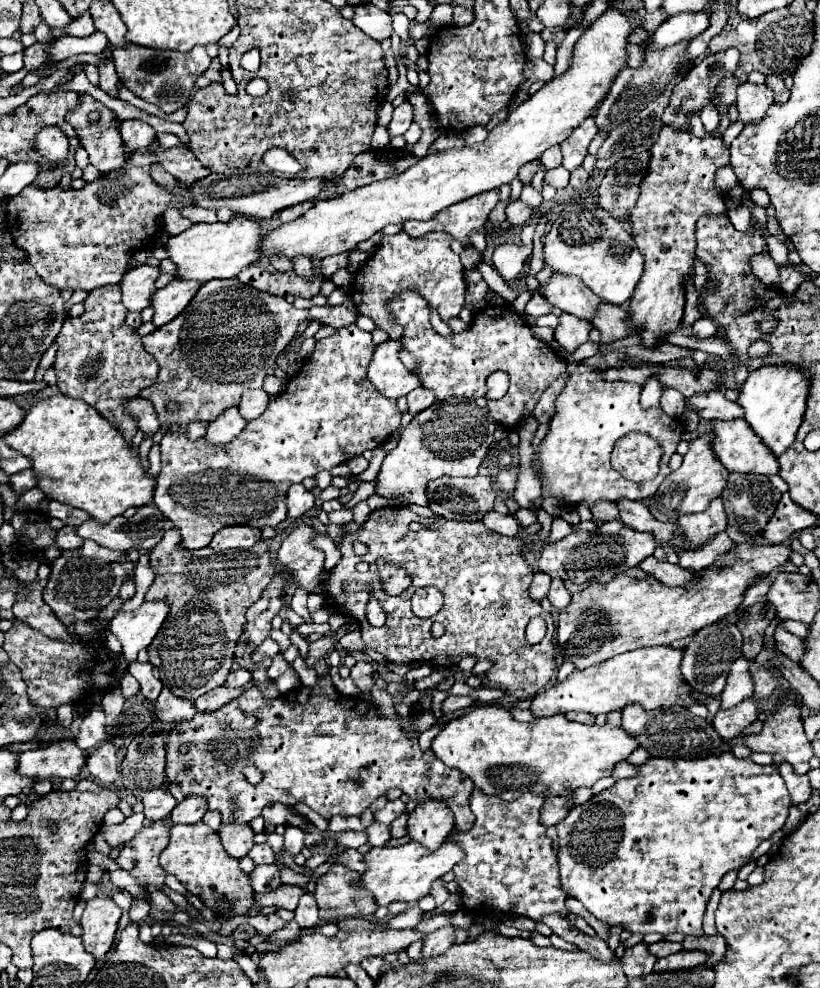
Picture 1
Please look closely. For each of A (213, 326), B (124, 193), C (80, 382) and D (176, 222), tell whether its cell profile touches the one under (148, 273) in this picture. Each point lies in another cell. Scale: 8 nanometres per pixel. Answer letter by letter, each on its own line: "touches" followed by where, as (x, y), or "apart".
A: apart
B: touches (121, 276)
C: touches (120, 299)
D: apart

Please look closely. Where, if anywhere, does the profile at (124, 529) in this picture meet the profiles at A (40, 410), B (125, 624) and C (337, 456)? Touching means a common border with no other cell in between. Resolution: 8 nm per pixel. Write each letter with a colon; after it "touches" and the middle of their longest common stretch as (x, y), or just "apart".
A: touches (107, 521)
B: apart
C: touches (162, 514)

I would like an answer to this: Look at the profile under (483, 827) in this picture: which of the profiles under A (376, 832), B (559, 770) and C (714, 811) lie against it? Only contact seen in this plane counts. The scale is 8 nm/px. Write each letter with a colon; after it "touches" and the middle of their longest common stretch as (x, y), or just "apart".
A: apart
B: touches (503, 799)
C: touches (559, 874)

